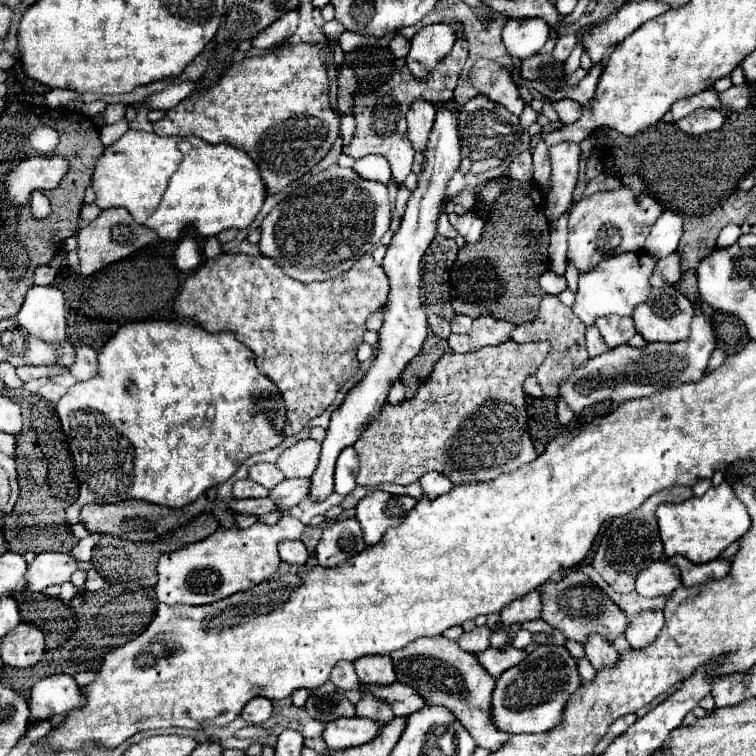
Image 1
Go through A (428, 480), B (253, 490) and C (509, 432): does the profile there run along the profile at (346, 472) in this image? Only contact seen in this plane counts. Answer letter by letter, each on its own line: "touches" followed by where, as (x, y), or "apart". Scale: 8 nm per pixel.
A: apart
B: apart
C: touches (359, 464)

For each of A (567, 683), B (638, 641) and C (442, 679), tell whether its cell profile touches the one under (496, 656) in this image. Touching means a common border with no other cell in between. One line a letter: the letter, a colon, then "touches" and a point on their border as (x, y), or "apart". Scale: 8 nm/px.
A: touches (512, 667)
B: apart
C: touches (484, 667)

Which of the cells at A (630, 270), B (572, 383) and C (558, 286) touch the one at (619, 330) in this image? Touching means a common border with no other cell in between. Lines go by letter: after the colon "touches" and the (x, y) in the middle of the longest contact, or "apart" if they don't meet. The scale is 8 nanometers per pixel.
A: touches (612, 314)
B: touches (619, 345)
C: apart

